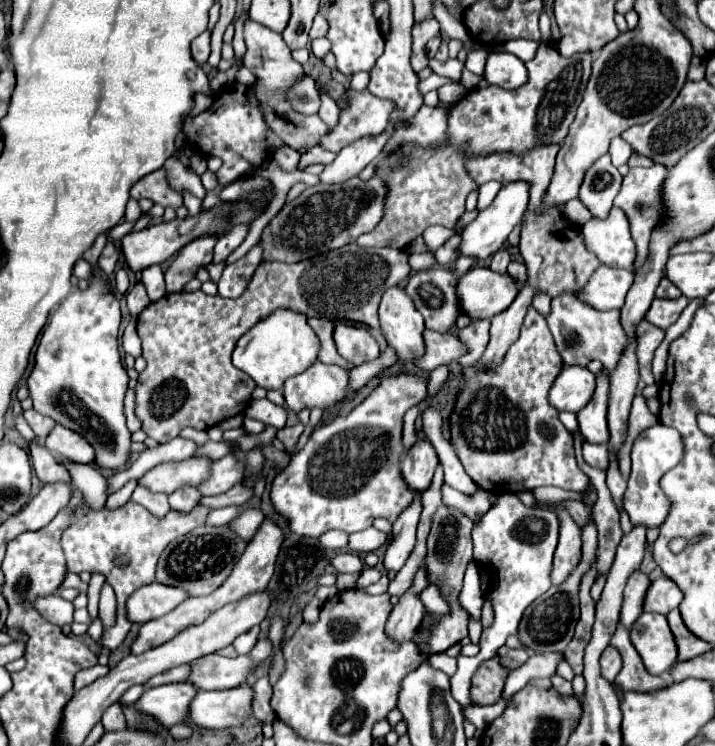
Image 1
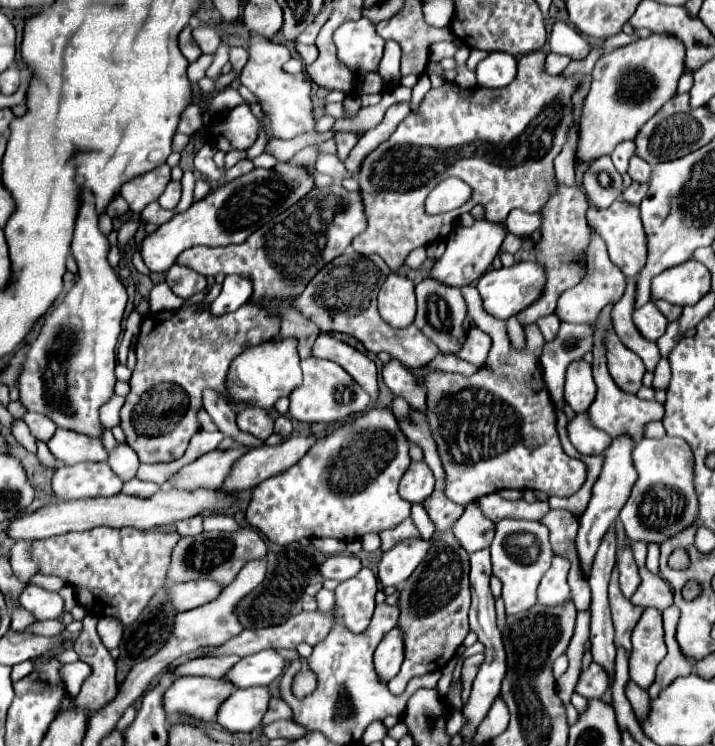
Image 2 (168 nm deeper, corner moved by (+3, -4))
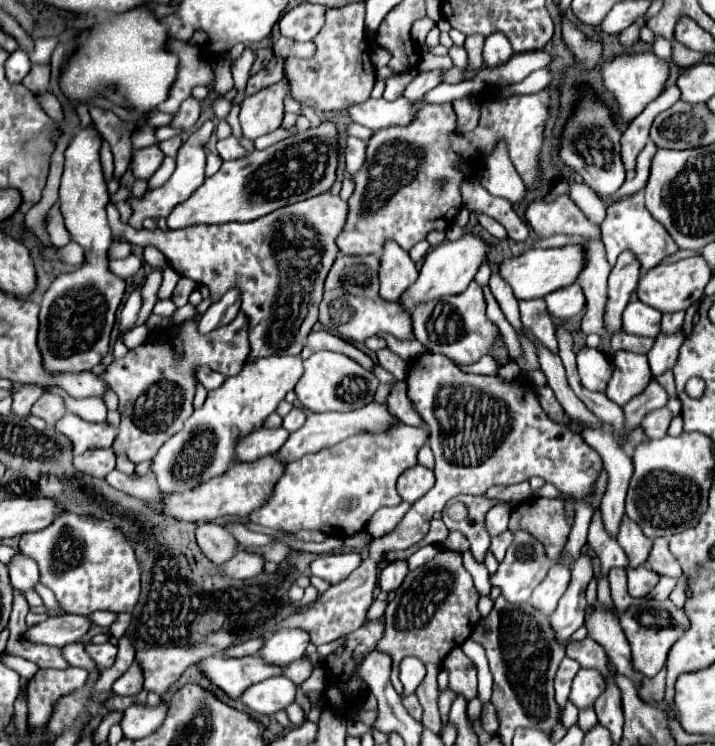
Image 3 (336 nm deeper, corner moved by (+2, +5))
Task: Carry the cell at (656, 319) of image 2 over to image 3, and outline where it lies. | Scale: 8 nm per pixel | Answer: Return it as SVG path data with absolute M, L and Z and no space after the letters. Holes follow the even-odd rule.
M634 300L624 308L622 330L638 336L656 338L660 332L660 318L662 314L656 308L642 304L640 300Z

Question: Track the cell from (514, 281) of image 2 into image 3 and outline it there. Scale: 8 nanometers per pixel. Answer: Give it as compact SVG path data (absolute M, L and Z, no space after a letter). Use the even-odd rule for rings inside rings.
M572 244L548 250L526 250L518 258L504 260L500 264L500 274L512 286L514 296L518 300L530 300L530 298L544 298L554 290L574 284L584 266L586 266L586 248L582 244Z

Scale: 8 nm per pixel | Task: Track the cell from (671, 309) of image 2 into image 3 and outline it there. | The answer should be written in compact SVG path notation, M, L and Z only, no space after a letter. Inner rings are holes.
M684 312L662 316L662 334L676 334L678 330L682 330L682 322L684 322Z

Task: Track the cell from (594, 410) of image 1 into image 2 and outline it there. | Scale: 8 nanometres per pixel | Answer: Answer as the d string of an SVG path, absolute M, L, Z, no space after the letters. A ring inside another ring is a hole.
M605 309L599 319L597 319L597 349L593 349L593 377L595 377L595 385L597 385L597 395L595 395L595 401L591 403L591 407L587 409L587 415L591 419L591 425L605 431L607 435L611 437L617 437L617 433L629 433L633 439L639 439L641 437L641 425L645 425L645 421L657 421L663 417L663 405L657 403L657 401L643 401L631 393L625 393L621 391L613 377L609 375L607 371L607 361L605 361L605 349L601 349L601 333L603 333L603 327L609 323L609 313L611 309Z

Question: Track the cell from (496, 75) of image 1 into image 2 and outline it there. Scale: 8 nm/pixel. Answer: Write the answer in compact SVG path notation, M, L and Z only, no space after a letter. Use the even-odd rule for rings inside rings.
M489 53L477 65L477 83L479 87L507 87L517 75L517 59L509 53Z

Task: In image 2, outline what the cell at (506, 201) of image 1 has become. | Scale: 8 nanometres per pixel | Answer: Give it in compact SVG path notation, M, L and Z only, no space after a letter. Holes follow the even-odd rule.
M475 221L471 227L455 227L447 239L447 249L443 257L437 259L431 269L431 277L437 277L437 281L445 285L453 285L453 287L461 287L461 285L469 285L477 281L487 271L487 267L493 263L495 255L501 249L505 235L507 235L505 221L501 223Z

